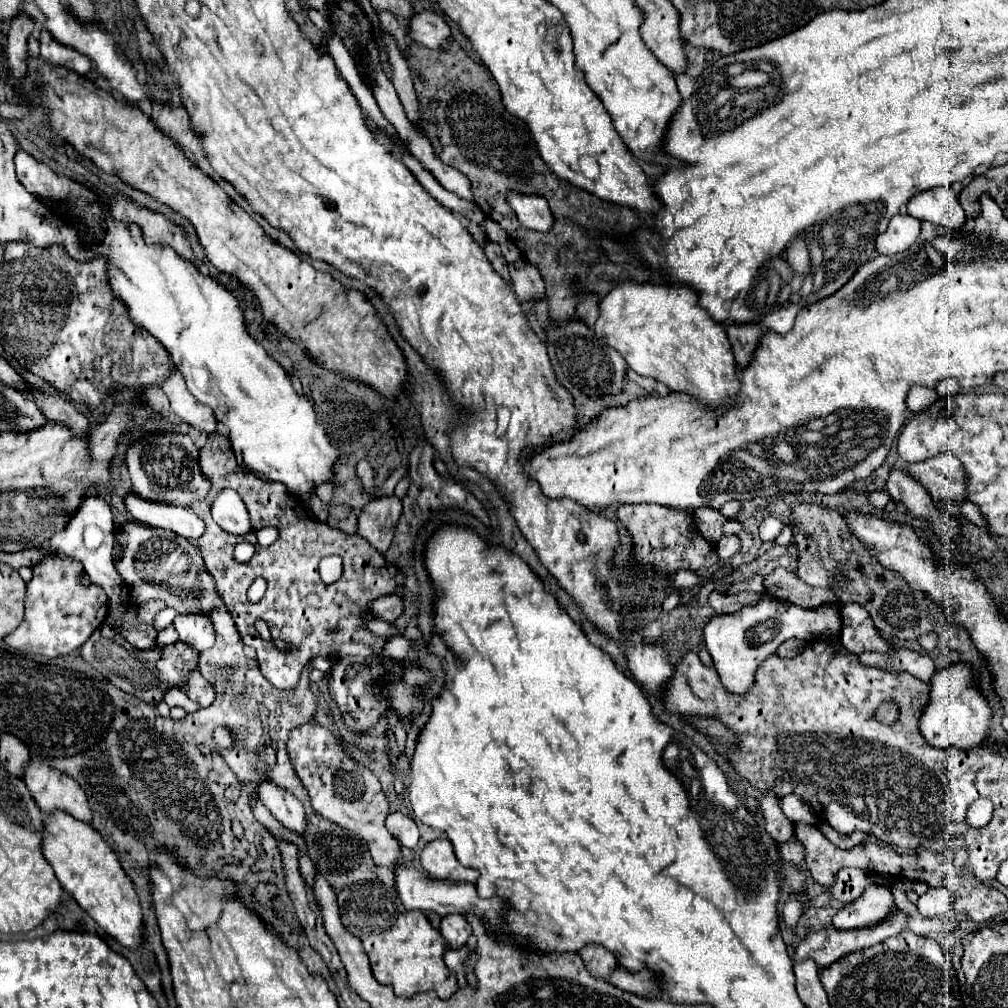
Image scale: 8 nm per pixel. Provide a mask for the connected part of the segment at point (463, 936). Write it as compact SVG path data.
M451 914L441 918L441 932L451 948L461 948L467 944L467 938L471 936L471 926L465 916Z

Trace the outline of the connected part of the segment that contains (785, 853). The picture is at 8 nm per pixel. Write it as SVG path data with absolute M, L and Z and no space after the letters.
M795 836L791 840L787 840L787 842L783 842L779 852L781 852L781 856L783 856L783 860L787 864L803 864L805 848L803 848L803 844Z

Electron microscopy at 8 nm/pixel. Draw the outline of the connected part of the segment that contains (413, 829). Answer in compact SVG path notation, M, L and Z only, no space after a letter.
M393 812L387 816L387 830L405 848L415 848L419 842L419 828L417 828L415 820L403 812Z

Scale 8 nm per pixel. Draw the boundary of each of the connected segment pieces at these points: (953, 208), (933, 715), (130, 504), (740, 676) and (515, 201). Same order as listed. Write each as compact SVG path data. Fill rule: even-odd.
M949 186L933 188L911 198L907 208L909 214L915 216L917 220L931 222L949 230L961 228L965 222L965 212Z
M965 662L951 664L935 672L931 678L929 702L919 718L919 732L935 748L971 748L981 744L991 720L991 708L973 678L971 666Z
M127 492L123 496L123 502L127 514L139 524L171 530L187 540L197 540L203 534L203 520L199 520L195 512L191 514L189 508L147 500L135 492Z
M761 594L759 600L751 606L741 608L733 614L717 614L703 628L703 640L707 640L707 650L713 656L715 670L719 672L723 686L733 694L745 694L753 686L755 670L759 664L775 654L775 650L789 638L801 638L805 642L819 638L839 638L841 634L841 612L835 604L823 604L819 608L801 608L787 604L775 596ZM773 628L775 636L767 642L761 640L761 634Z
M511 192L511 196L507 200L509 200L511 208L515 210L521 226L539 232L547 232L552 227L555 218L553 218L545 198L535 196L535 194L521 196L519 192Z

